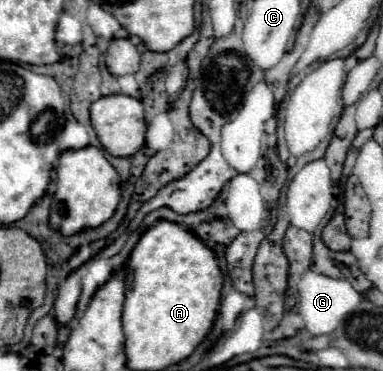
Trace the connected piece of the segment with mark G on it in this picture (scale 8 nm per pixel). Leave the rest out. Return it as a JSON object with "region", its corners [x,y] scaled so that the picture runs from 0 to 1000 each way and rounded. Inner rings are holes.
{"region":[[[796,736],[796,747],[786,747],[786,757],[775,763],[775,779],[781,779],[781,844],[796,865],[796,881],[802,892],[822,908],[822,903],[859,903],[880,887],[885,865],[922,844],[927,827],[948,811],[948,795],[932,790],[916,768],[916,757],[901,757],[901,752],[864,752],[864,747],[849,747],[838,736]]]}

